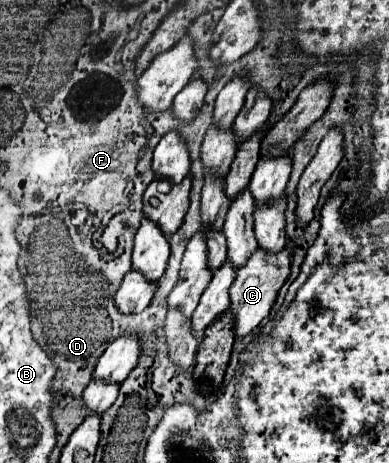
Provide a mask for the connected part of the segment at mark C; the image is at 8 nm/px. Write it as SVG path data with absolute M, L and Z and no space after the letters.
M258 248L250 256L250 260L238 270L238 276L230 288L230 300L232 300L230 312L234 314L238 340L248 336L270 314L270 308L276 302L276 294L288 280L288 274L290 274L290 252L286 252L286 248L278 254L262 252L262 248Z

